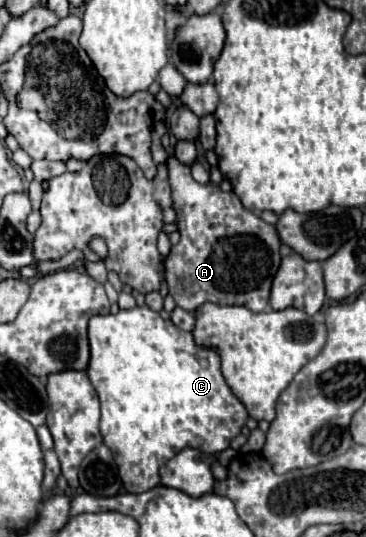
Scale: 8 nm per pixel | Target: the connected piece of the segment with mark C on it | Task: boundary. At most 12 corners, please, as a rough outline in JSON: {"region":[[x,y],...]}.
{"region":[[145,307],[89,319],[127,493],[247,421],[213,347]]}

